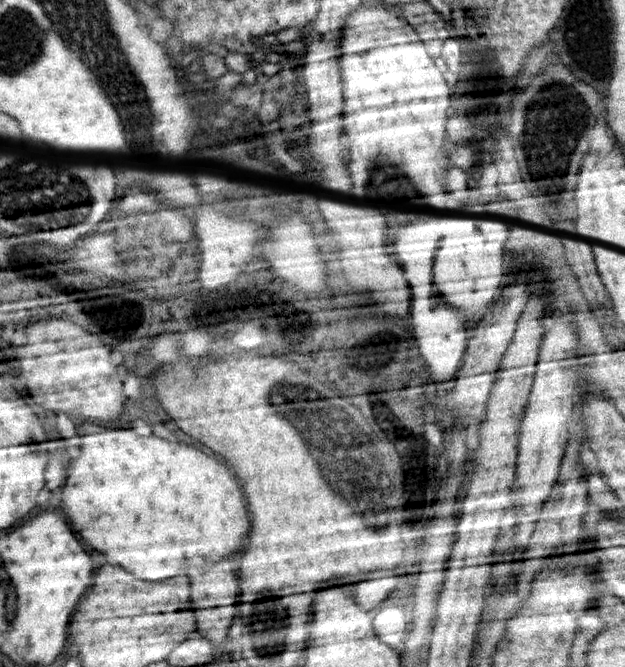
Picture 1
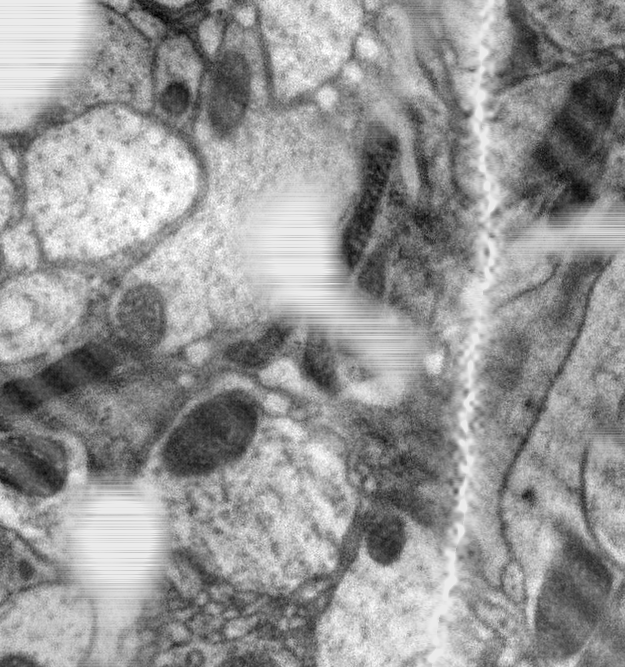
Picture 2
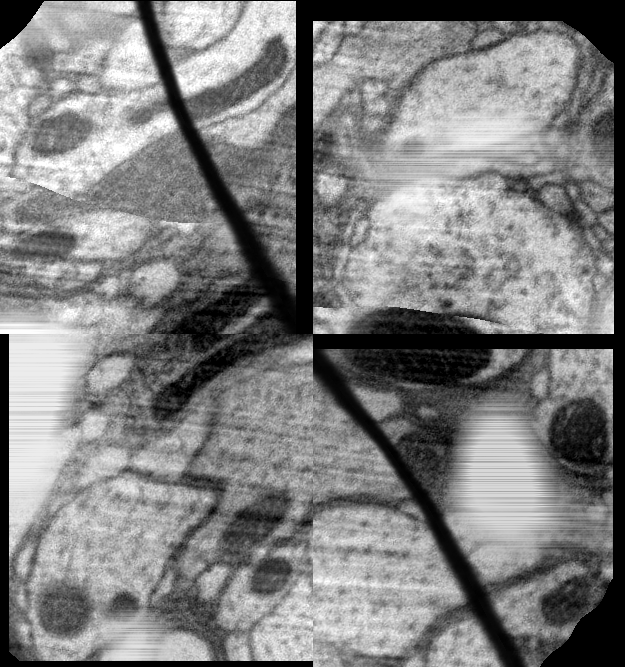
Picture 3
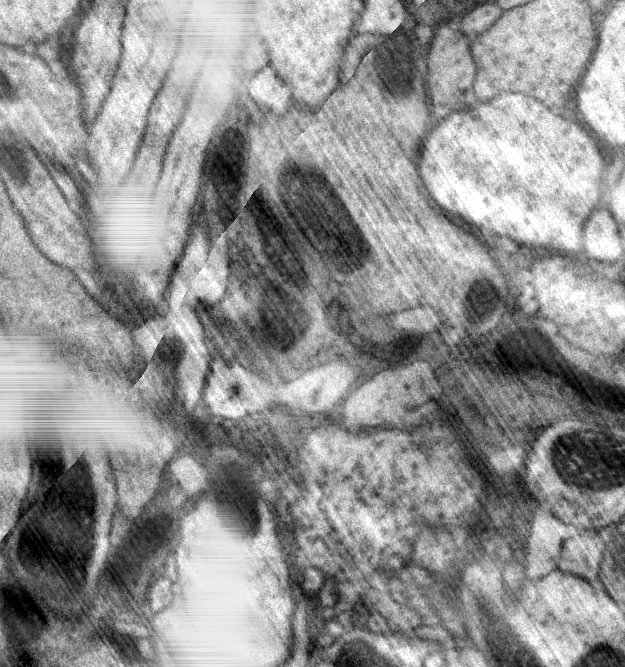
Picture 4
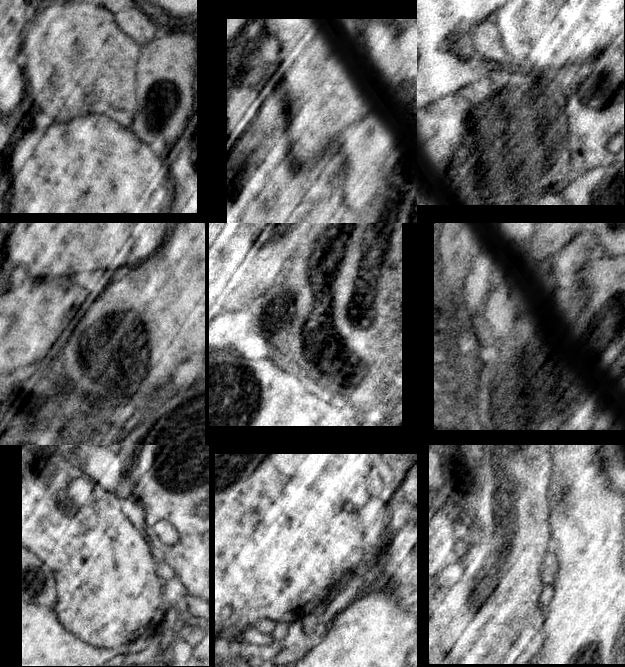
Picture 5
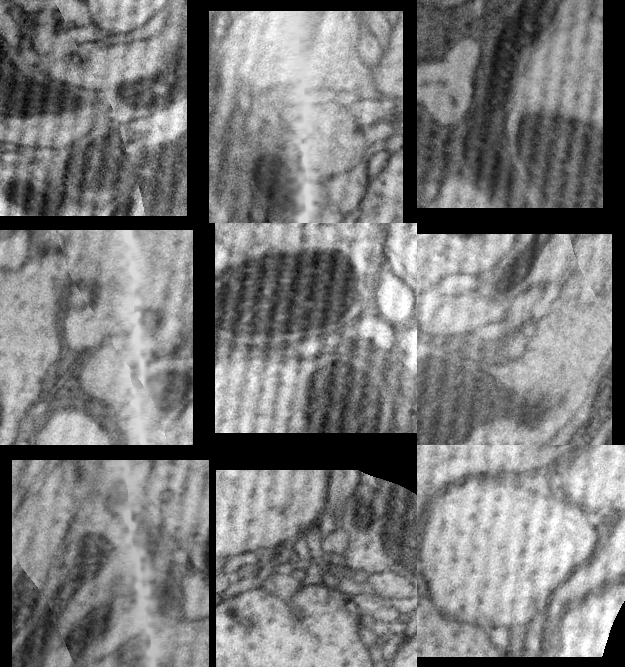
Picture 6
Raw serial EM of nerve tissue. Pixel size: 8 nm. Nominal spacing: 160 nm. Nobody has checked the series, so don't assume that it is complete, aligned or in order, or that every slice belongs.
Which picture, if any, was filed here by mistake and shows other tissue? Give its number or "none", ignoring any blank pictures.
none

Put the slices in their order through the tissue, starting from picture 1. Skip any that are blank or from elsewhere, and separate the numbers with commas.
1, 4, 2, 3, 5, 6

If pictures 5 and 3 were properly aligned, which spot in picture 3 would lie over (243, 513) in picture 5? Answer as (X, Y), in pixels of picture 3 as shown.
(485, 292)

